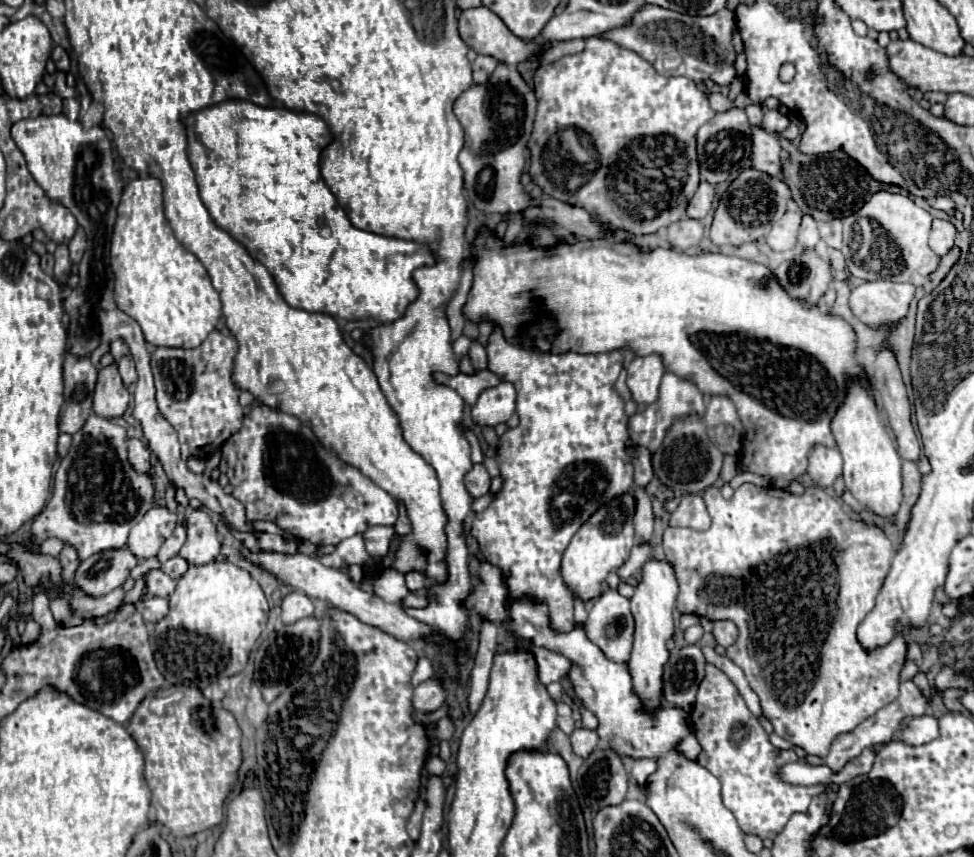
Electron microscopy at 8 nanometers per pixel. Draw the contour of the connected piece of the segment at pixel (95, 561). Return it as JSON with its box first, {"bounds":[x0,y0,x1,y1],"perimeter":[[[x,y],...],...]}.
{"bounds":[74,549,138,597],"perimeter":[[[128,549],[100,551],[80,563],[74,583],[84,593],[102,597],[112,589],[120,587],[130,577],[130,571],[136,565],[138,557],[132,555]]]}

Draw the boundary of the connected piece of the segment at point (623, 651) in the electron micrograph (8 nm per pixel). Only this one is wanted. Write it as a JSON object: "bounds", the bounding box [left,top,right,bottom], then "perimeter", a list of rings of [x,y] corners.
{"bounds":[584,589,634,663],"perimeter":[[[610,589],[594,601],[584,627],[588,639],[596,643],[608,659],[616,663],[626,663],[630,659],[634,617],[630,613],[630,601],[618,591]]]}

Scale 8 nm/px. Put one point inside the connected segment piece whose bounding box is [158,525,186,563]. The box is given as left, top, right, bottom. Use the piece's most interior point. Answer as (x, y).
(172, 545)

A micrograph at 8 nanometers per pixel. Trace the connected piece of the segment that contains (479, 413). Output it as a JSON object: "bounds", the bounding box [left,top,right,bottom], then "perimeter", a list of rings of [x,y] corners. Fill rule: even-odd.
{"bounds":[472,381,516,425],"perimeter":[[[502,381],[500,385],[496,387],[490,387],[486,389],[476,405],[472,407],[472,419],[478,423],[478,425],[498,425],[498,423],[506,423],[512,413],[516,409],[516,389],[512,383],[508,381]]]}

